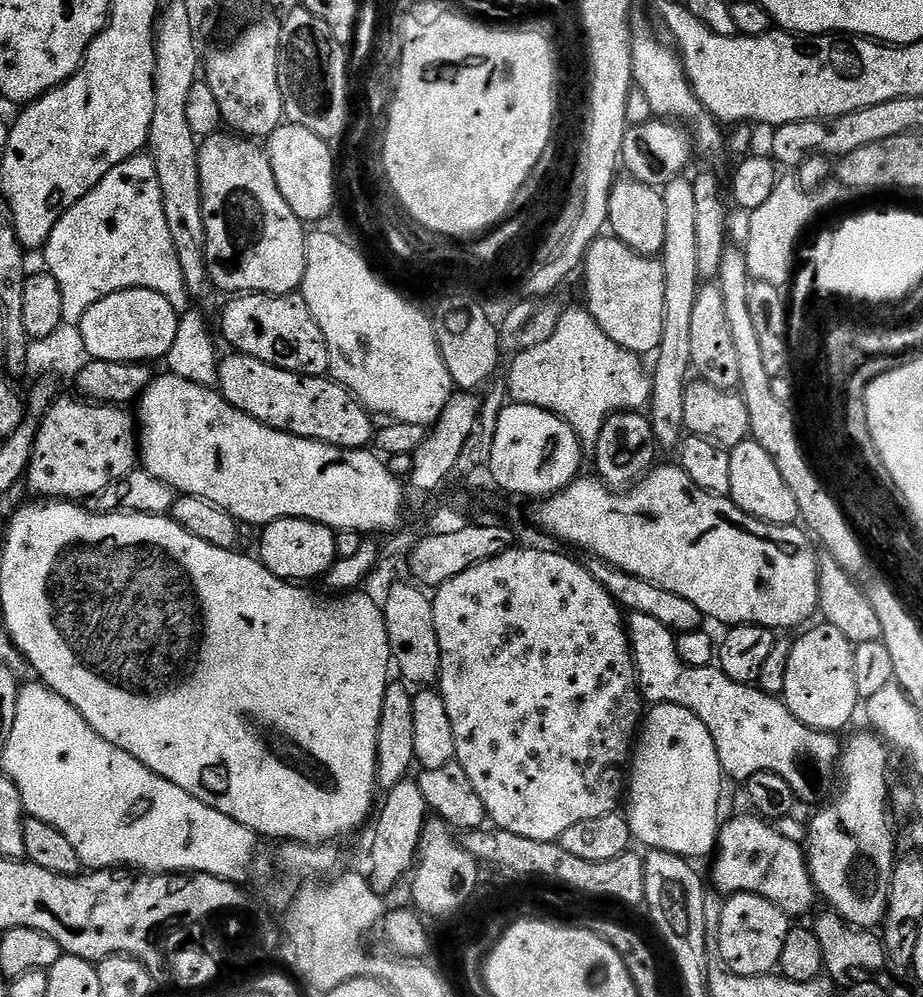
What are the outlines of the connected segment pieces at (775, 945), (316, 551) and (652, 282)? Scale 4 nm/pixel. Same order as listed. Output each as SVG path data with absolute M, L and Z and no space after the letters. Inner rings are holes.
M749 892L729 895L724 901L715 948L720 954L719 963L739 976L766 976L775 973L780 966L782 946L786 943L789 927L790 917L774 902Z
M278 519L275 522L263 527L262 538L260 540L260 553L258 558L262 564L276 577L289 582L308 582L310 578L318 579L326 575L338 559L336 532L326 527L324 524L315 523L308 519Z
M601 238L593 242L584 255L583 276L584 292L588 295L587 312L597 320L598 326L606 332L609 338L618 346L633 353L655 353L656 348L662 342L662 314L666 302L666 282L659 259L638 254L630 250L630 246L626 246L621 240Z

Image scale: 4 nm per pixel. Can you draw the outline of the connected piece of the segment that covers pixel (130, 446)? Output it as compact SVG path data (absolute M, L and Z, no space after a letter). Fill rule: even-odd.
M61 395L40 421L26 473L33 497L48 502L84 502L137 467L138 424L133 413L131 416L131 411L120 406L75 399Z

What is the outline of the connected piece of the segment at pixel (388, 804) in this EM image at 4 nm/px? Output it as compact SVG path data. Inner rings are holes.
M405 778L393 788L387 789L388 796L379 805L374 816L372 828L372 845L368 848L368 883L379 896L387 897L400 884L400 879L413 871L420 850L420 839L424 826L430 819L428 803L422 798L422 790L415 779ZM380 810L380 813L379 813ZM376 820L376 825L375 824Z

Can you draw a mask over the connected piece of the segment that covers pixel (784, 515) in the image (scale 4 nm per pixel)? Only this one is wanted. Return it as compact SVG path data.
M751 438L730 450L730 499L747 516L767 524L795 525L800 520L798 501L794 499L790 486L786 486L778 466L774 466L774 458L770 458L758 441Z

